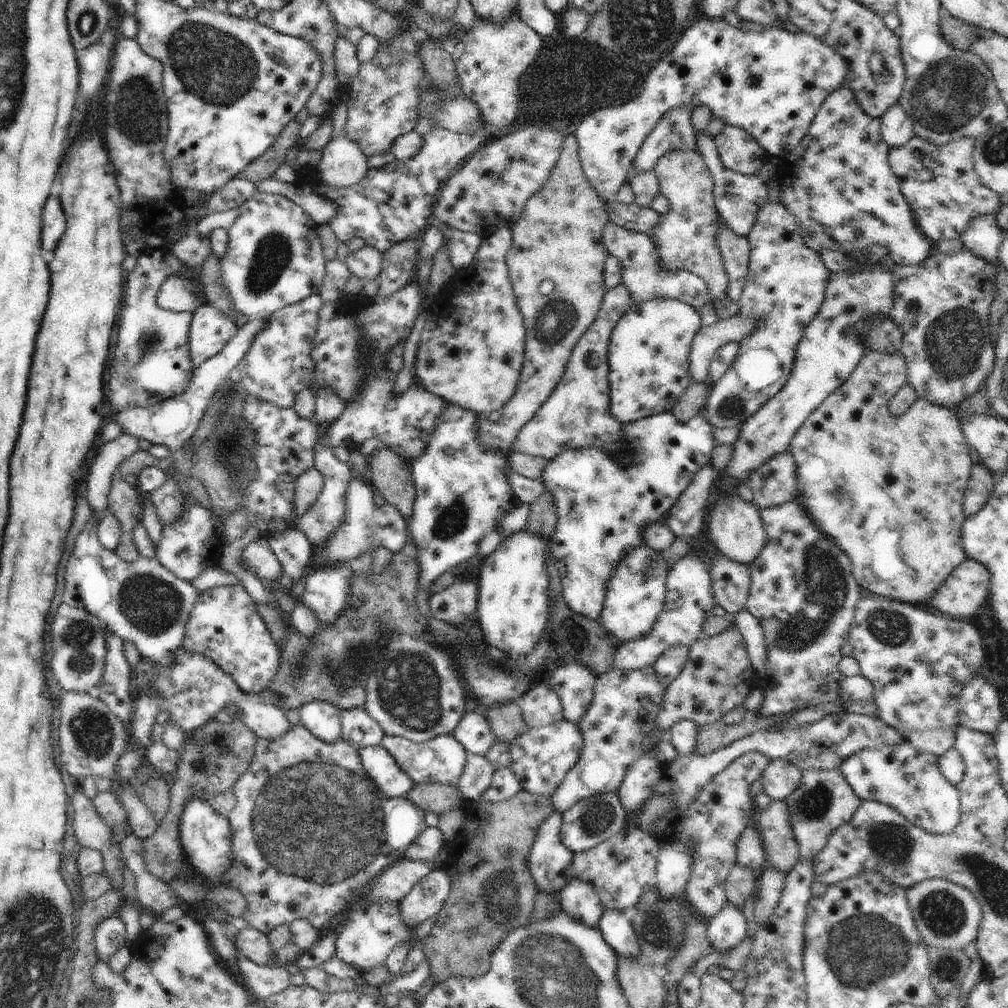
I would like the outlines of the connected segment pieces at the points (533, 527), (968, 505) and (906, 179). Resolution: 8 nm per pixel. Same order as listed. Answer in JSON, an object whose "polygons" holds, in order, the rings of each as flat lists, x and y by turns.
{"polygons":[[[546,489,530,505,531,511,526,530,538,533,550,539,557,527,559,517,555,498,551,495,551,492]],[[980,462,974,463,970,471,964,497,964,514,971,517,984,508,993,491,993,474]],[[914,135,904,146,889,149,892,172,901,180,901,191,913,210,920,230,934,244,960,239,976,217,996,214,1003,205,1000,195,980,182,975,173,973,152,975,138,959,138,937,145]]]}

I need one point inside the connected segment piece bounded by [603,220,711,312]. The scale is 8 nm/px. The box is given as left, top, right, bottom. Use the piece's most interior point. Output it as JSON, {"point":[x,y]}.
{"point":[643,274]}

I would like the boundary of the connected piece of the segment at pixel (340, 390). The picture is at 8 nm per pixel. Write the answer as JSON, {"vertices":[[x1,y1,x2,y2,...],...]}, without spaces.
{"vertices":[[416,278,383,300,362,299,345,294,336,302,323,303,319,312,319,321,311,352,314,361,314,378,310,388,315,392,315,395,323,387,331,387,331,390,345,402,345,406,346,403,354,401,363,391,363,385,369,384,366,381,367,377,374,377,375,373,378,373,381,369,386,369,387,358,396,355,396,346,410,336,420,306,421,294,419,292,419,281]]}

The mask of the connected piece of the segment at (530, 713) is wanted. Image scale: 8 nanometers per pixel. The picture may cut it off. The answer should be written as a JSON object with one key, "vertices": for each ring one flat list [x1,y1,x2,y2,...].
{"vertices":[[535,684,518,702,527,727,535,729,563,719,563,706,551,685]]}

